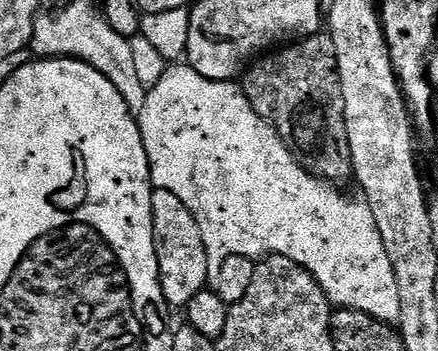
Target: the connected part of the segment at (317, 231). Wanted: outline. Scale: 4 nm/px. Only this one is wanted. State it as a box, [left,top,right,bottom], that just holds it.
[137,65,400,325]

